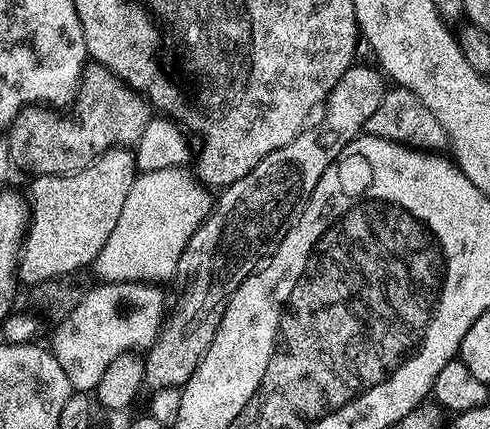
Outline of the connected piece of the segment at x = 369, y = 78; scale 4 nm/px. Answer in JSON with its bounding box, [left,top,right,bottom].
[144,63,386,387]

